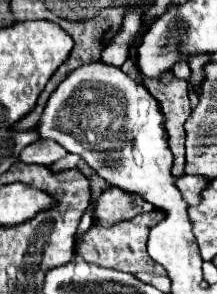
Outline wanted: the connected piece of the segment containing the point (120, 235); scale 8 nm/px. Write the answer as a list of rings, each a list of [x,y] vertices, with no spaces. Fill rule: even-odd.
[[[152,211],[152,213],[144,213],[144,215],[138,215],[134,219],[128,219],[128,221],[118,221],[110,227],[102,225],[100,221],[94,221],[94,225],[82,235],[82,239],[74,251],[74,257],[82,257],[84,261],[100,265],[100,267],[108,267],[108,269],[116,269],[116,271],[128,271],[132,275],[142,273],[142,271],[148,271],[154,275],[166,275],[164,267],[158,265],[146,253],[148,233],[158,221],[164,219],[164,215],[166,215],[164,211]]]

